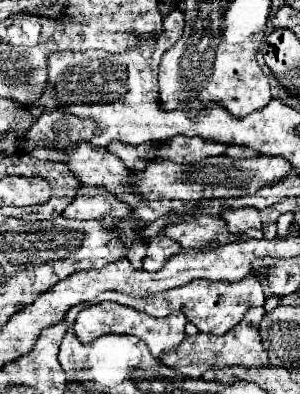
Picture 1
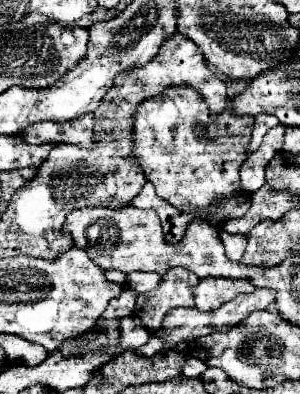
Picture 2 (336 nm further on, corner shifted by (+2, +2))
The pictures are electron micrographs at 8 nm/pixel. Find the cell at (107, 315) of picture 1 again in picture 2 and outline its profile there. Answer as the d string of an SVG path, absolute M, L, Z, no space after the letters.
M168 269L156 291L138 295L135 315L152 335L156 335L168 311L176 307L194 307L192 287L196 281L198 277L188 273L188 269Z

